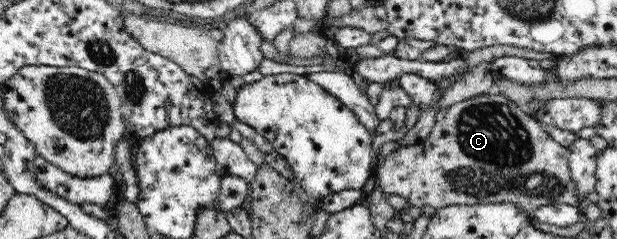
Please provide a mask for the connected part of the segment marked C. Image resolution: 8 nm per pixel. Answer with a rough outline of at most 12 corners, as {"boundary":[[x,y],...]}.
{"boundary":[[494,90],[374,166],[420,208],[578,207],[568,147]]}

